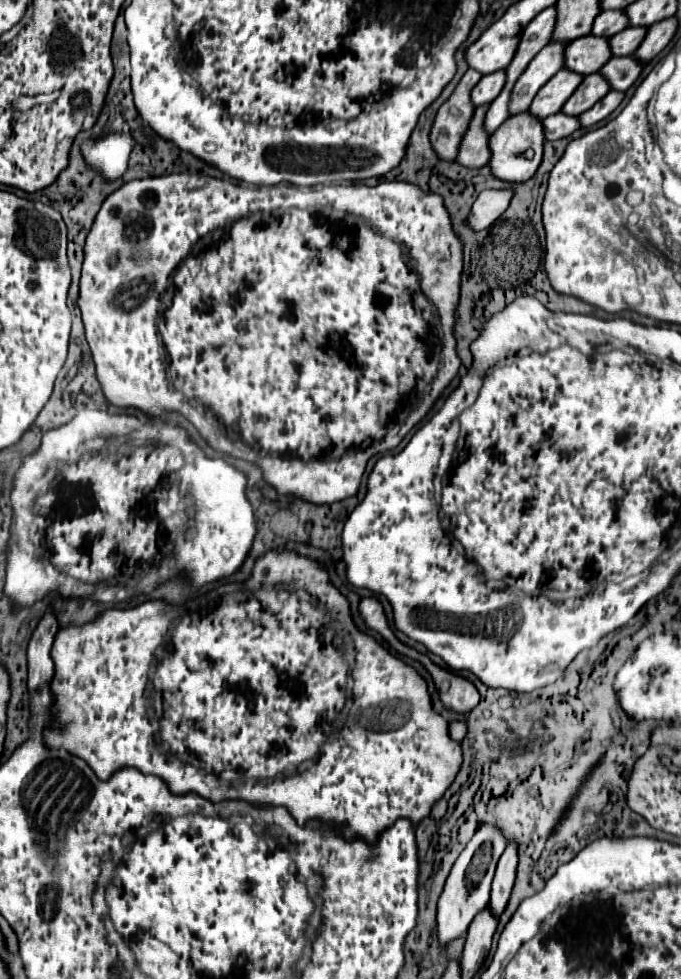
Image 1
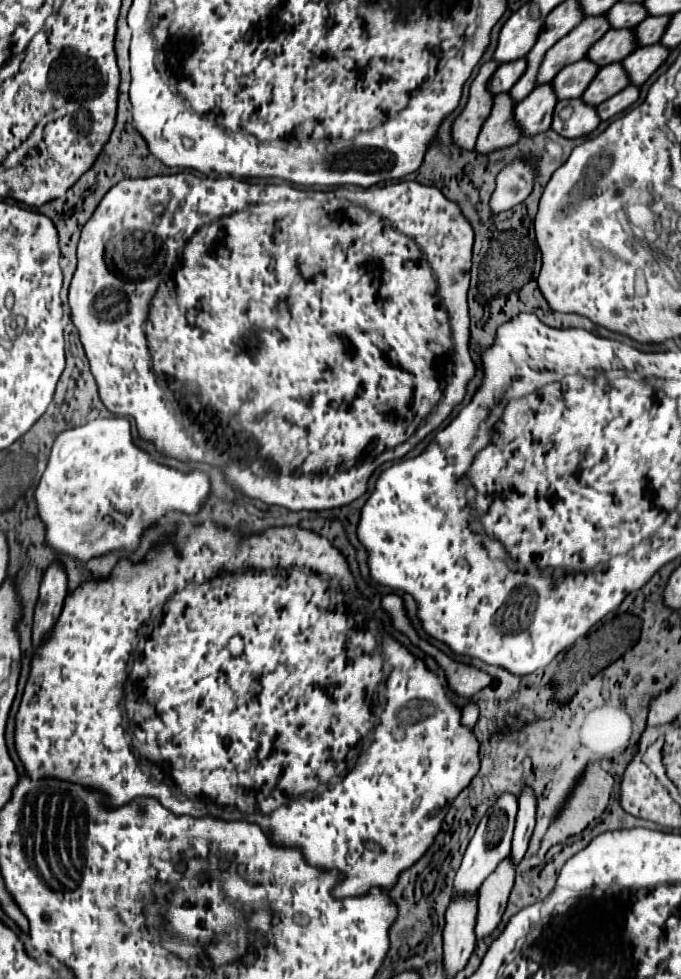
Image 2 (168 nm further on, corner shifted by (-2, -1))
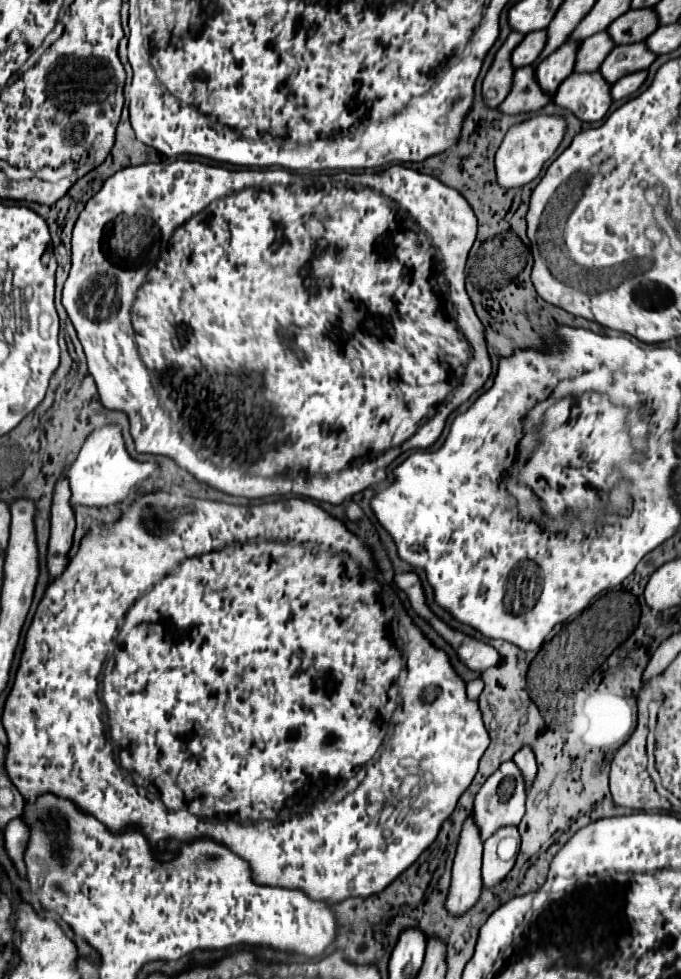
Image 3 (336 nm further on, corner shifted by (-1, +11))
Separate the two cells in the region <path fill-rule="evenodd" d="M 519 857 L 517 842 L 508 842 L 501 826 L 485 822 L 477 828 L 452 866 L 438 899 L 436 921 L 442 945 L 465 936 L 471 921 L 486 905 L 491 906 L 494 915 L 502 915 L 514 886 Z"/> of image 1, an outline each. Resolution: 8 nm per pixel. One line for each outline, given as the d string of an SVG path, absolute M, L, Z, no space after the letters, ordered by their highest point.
M485 822L477 828L463 852L451 868L443 891L437 904L437 930L438 940L442 945L466 935L467 928L471 925L477 913L481 912L490 900L490 889L497 863L501 854L505 852L508 840L501 826Z
M515 840L508 842L505 852L501 854L495 870L495 875L490 889L489 906L496 916L502 915L511 896L511 889L516 879L519 863L519 850Z

